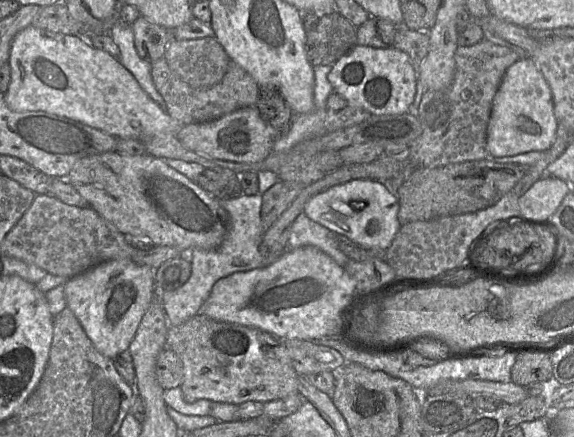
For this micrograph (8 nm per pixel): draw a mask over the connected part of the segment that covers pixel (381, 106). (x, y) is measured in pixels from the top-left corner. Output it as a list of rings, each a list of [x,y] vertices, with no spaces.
[[[355,44],[337,60],[328,74],[334,92],[350,104],[361,107],[373,115],[406,113],[414,102],[418,70],[409,55],[394,46],[372,47]]]

